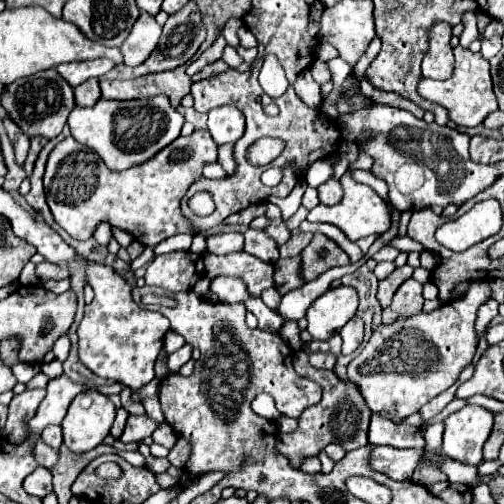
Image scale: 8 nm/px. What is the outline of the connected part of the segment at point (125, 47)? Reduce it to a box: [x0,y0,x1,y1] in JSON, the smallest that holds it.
[121,13,161,65]

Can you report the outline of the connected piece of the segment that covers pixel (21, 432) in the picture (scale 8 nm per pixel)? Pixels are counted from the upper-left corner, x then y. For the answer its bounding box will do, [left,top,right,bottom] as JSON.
[3,389,45,443]

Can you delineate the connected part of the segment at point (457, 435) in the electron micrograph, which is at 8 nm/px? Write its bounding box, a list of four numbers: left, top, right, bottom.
[441,405,493,465]

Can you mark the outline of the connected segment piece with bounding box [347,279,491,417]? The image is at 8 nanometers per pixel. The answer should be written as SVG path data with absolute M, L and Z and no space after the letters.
M478 279L471 283L469 291L459 297L453 299L451 303L443 303L439 309L431 311L431 313L417 313L411 317L397 317L393 323L385 325L381 323L369 343L365 345L365 349L347 365L347 379L357 385L359 393L363 395L365 403L369 405L371 411L375 413L387 413L387 415L395 415L395 417L407 417L417 413L427 401L431 401L433 397L437 397L439 393L443 393L445 389L449 389L459 373L473 363L475 351L477 351L477 331L475 331L475 321L477 321L477 307L487 301L491 295L489 283L484 279Z

